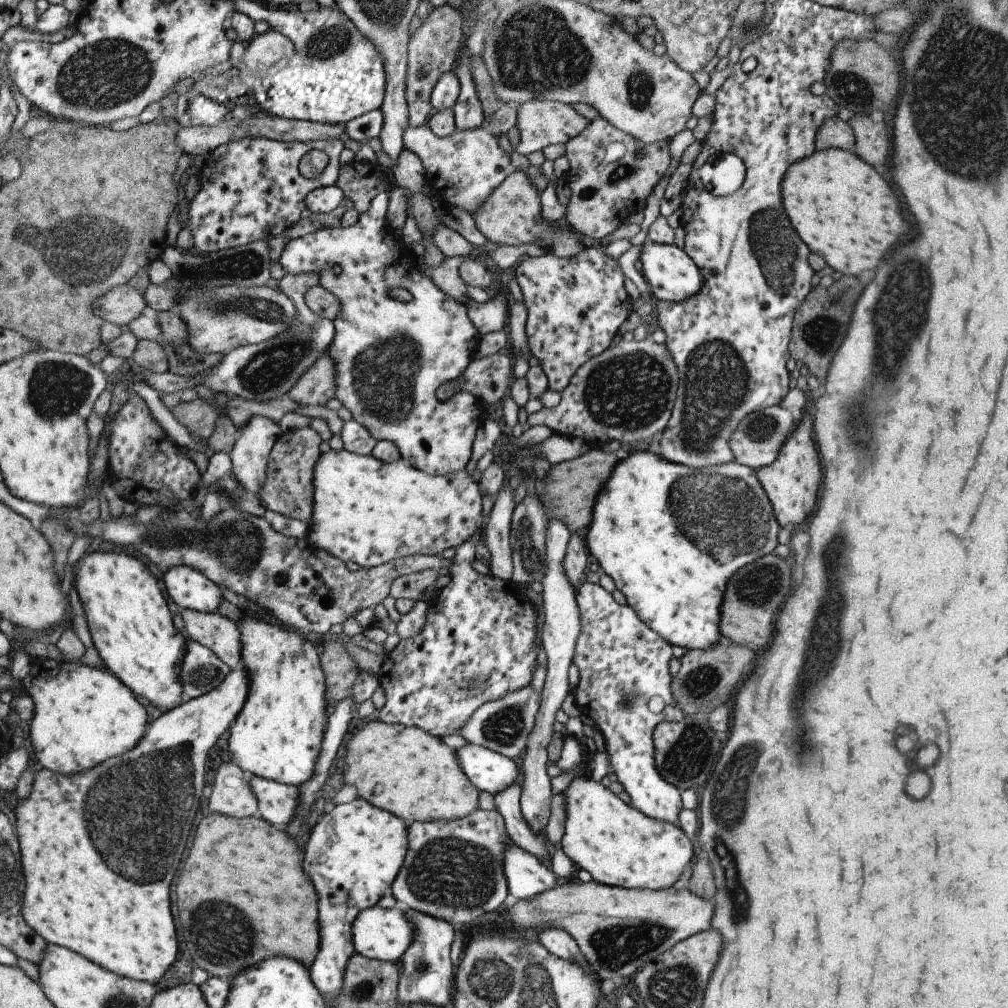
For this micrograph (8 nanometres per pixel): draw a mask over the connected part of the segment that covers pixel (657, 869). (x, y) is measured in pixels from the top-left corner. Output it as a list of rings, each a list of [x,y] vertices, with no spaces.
[[[565,735],[562,741],[559,758],[554,765],[565,774],[575,770],[579,764],[583,764],[575,770],[569,780],[566,789],[561,792],[564,801],[564,831],[562,835],[562,851],[577,864],[580,869],[589,872],[593,881],[604,885],[623,887],[625,889],[664,889],[672,885],[683,870],[692,864],[696,852],[691,847],[689,839],[683,836],[675,826],[669,823],[654,821],[641,814],[631,804],[621,802],[609,788],[603,787],[599,781],[591,779],[589,768],[591,753],[587,754],[577,737]]]

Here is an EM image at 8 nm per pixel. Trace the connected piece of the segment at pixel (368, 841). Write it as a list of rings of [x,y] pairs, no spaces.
[[[353,800],[353,802],[349,802],[349,804],[339,804],[333,808],[327,814],[323,814],[319,821],[311,828],[309,832],[309,840],[307,840],[307,844],[305,844],[305,850],[303,850],[303,872],[305,872],[305,876],[309,878],[309,882],[313,884],[313,890],[315,890],[315,894],[317,894],[317,918],[319,918],[319,944],[318,949],[313,959],[313,962],[310,964],[310,979],[313,981],[315,988],[320,992],[323,1000],[330,1000],[332,1003],[333,997],[338,997],[338,990],[341,989],[342,986],[342,970],[347,962],[347,959],[354,953],[354,948],[352,945],[351,938],[351,929],[352,922],[354,918],[359,914],[359,911],[365,910],[366,908],[372,907],[377,904],[378,900],[385,894],[391,894],[390,886],[395,878],[395,875],[398,873],[398,870],[401,868],[405,853],[406,853],[406,824],[395,815],[391,813],[387,814],[387,812],[381,812],[381,810],[377,810],[377,808],[373,808],[373,806],[369,806],[365,800]]]

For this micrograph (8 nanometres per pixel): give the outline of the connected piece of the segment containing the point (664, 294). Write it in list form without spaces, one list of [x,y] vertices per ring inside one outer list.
[[[645,240],[637,262],[641,264],[641,275],[647,280],[651,300],[677,302],[694,295],[702,286],[702,276],[688,254],[674,243],[663,244]]]

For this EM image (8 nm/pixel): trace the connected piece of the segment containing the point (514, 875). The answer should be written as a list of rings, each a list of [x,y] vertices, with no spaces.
[[[507,843],[501,851],[502,873],[505,875],[509,899],[525,900],[530,895],[550,889],[556,876],[553,871],[515,843]]]

